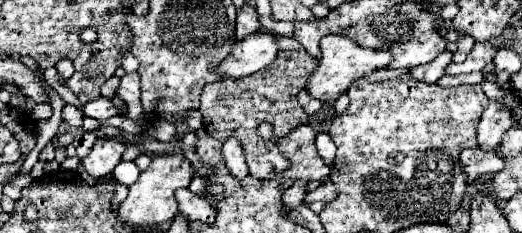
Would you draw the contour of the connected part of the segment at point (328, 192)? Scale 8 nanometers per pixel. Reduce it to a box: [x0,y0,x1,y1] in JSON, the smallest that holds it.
[304,178,336,204]

